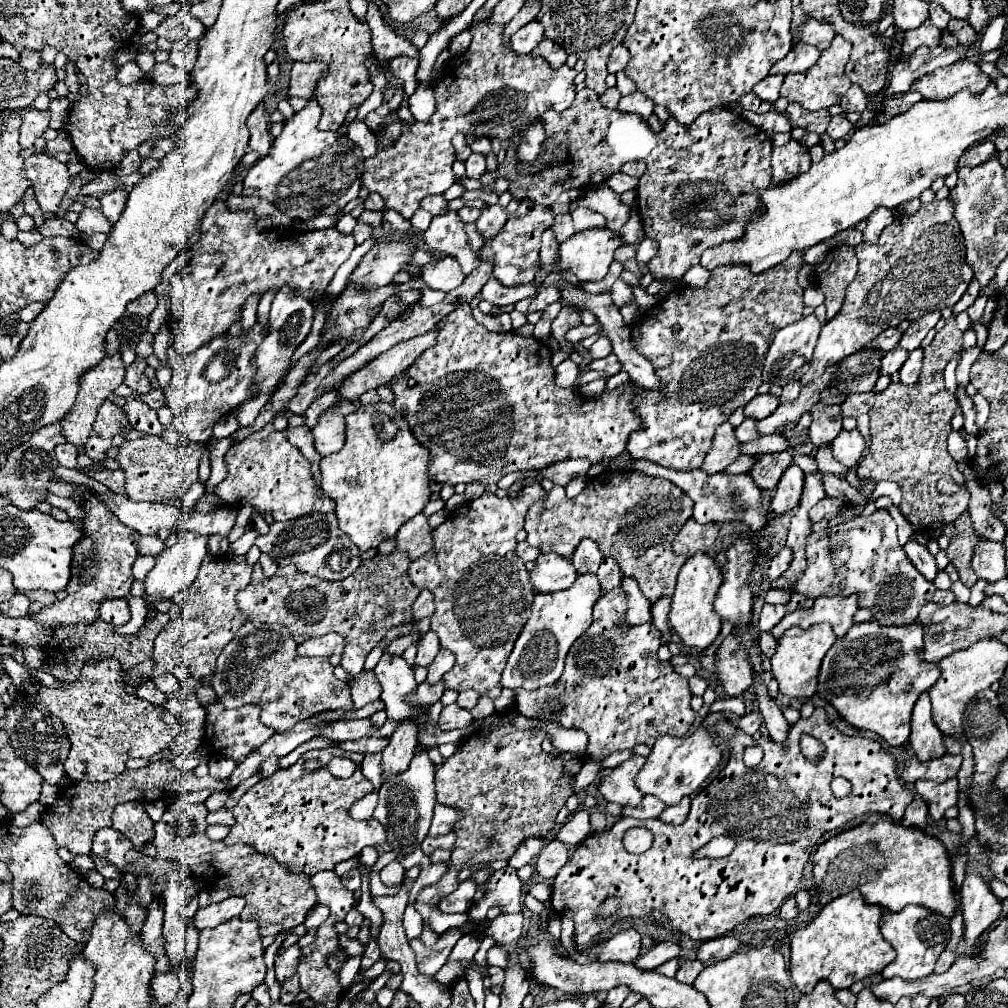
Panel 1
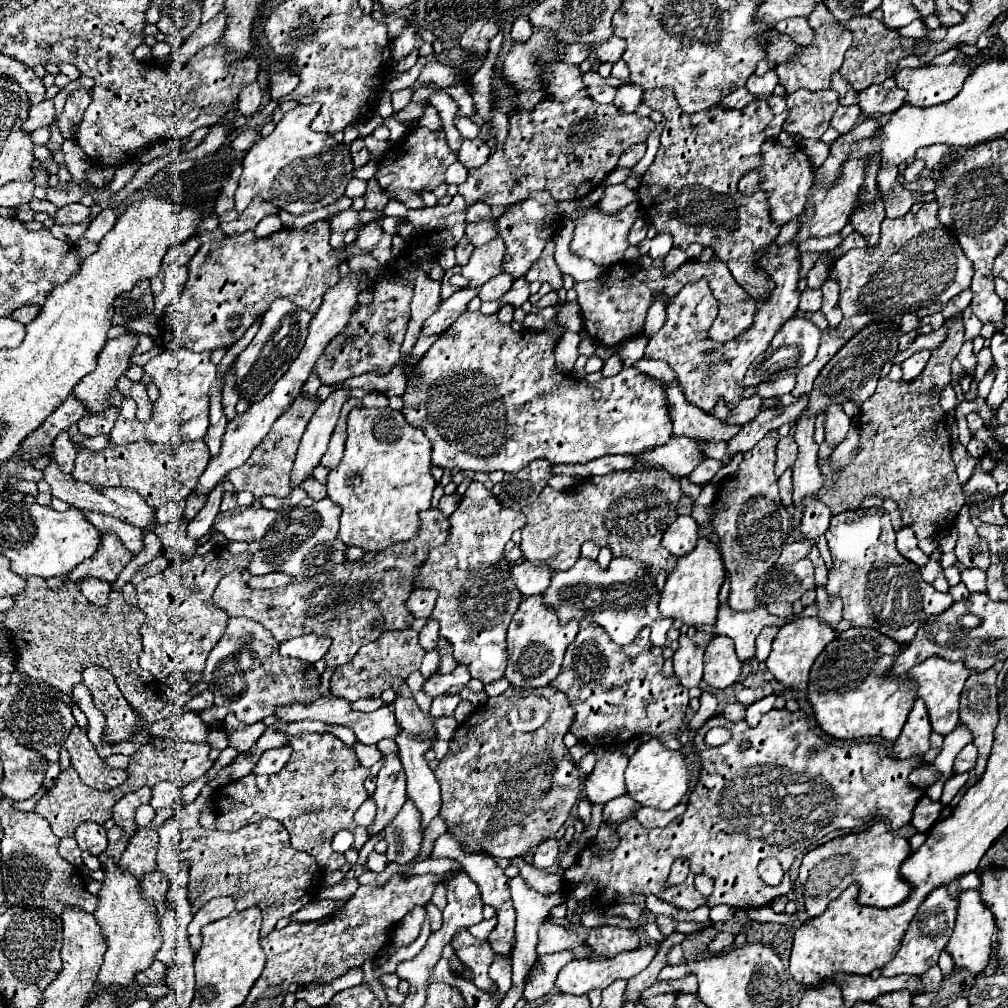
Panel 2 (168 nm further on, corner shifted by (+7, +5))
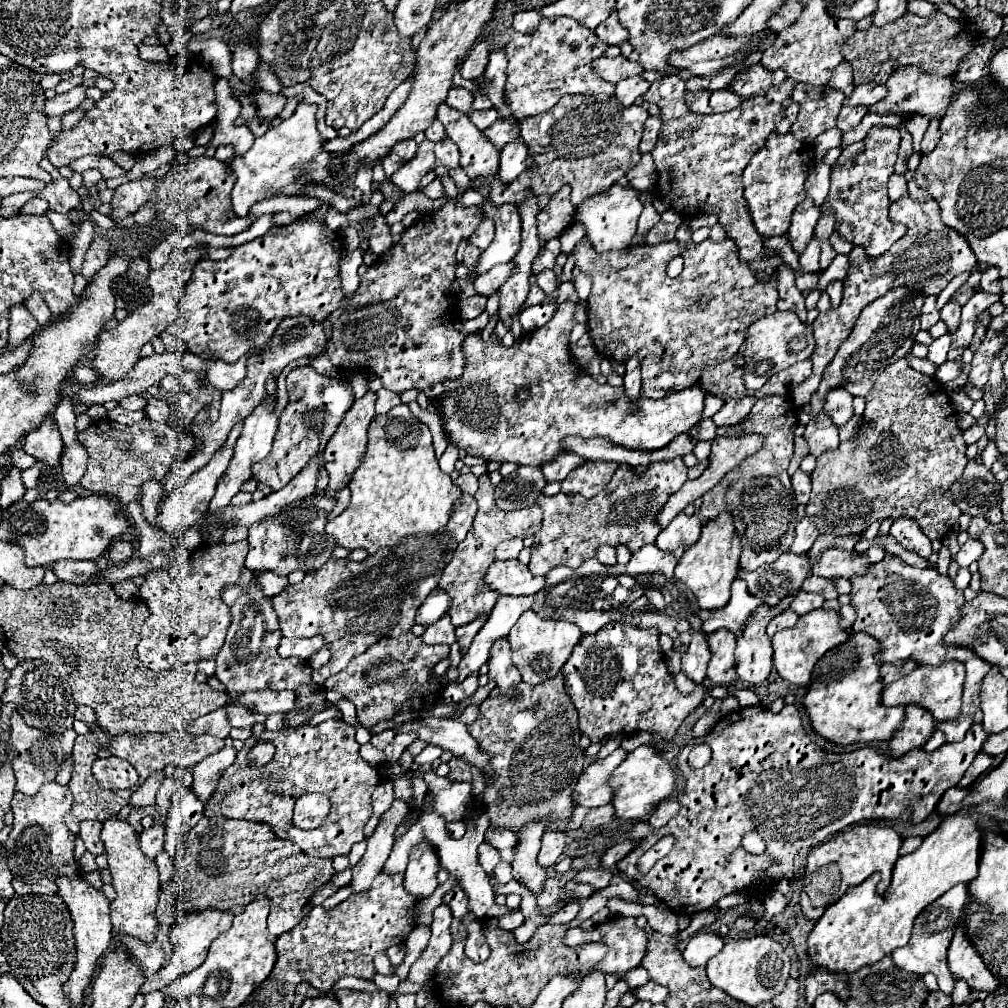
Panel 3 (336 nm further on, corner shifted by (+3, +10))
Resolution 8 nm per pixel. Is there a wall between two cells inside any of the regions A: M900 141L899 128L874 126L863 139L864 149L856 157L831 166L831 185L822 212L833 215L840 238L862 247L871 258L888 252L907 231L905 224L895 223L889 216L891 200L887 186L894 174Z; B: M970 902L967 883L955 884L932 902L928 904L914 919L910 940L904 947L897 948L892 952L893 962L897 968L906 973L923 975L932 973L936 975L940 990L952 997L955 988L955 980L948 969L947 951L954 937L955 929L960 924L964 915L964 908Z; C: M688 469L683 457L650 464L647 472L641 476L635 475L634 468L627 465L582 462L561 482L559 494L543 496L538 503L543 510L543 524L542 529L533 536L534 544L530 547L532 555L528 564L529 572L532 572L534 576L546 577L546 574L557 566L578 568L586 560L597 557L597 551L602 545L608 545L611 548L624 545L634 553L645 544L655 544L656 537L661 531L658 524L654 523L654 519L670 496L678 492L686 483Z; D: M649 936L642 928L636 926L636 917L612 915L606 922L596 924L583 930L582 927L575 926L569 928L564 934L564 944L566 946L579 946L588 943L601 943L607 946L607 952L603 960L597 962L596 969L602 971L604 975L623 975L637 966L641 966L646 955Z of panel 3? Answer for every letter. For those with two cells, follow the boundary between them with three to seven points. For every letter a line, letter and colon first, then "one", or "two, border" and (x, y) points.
A: one
B: one
C: two, border (619, 465), (607, 484), (596, 495), (589, 498), (579, 494), (563, 493), (561, 490)
D: one

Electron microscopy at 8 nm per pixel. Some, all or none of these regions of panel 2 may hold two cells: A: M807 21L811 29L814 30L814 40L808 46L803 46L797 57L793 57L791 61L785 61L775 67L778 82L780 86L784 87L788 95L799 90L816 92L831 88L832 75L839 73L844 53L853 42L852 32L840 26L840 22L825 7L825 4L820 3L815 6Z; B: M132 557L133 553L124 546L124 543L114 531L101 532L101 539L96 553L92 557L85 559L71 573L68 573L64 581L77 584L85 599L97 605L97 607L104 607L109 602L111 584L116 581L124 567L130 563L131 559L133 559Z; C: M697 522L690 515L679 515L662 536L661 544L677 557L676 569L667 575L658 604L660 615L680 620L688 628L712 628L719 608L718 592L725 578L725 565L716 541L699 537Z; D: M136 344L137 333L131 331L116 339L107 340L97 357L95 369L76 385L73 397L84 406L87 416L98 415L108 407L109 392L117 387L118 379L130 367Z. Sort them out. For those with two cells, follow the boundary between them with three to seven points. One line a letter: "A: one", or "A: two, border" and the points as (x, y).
A: one
B: two, border (110, 584), (105, 580), (87, 577), (78, 585)
C: two, border (699, 537), (695, 547), (690, 552), (677, 558)
D: one

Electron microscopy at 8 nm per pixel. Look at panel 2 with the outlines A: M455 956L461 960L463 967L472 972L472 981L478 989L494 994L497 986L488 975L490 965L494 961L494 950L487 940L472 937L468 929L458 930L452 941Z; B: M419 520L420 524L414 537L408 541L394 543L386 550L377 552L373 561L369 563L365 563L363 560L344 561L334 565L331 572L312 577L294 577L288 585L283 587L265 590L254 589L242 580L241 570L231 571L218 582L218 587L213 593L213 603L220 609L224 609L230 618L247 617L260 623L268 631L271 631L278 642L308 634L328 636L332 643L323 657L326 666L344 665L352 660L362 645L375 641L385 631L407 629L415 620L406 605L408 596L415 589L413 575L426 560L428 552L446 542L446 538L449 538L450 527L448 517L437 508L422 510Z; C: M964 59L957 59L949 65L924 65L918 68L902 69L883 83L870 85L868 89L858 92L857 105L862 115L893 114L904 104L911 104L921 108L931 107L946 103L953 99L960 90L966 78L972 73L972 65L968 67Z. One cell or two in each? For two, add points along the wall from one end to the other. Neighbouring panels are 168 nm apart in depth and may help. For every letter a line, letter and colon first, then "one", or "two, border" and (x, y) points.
A: one
B: one
C: two, border (892, 78), (905, 90), (905, 103)

